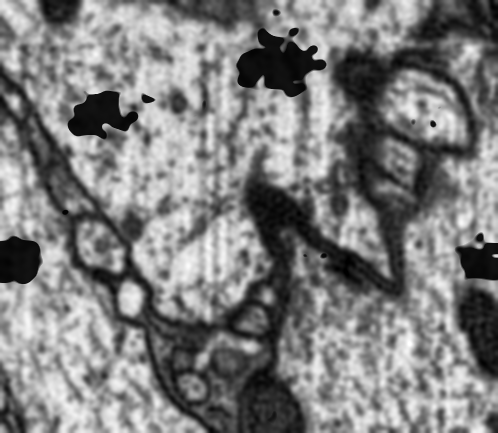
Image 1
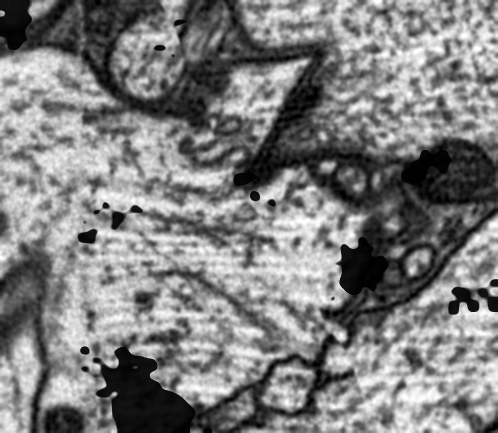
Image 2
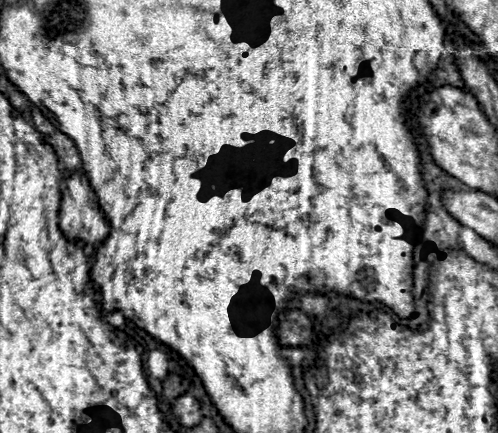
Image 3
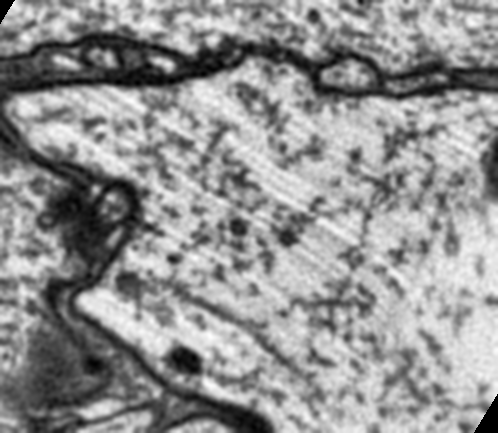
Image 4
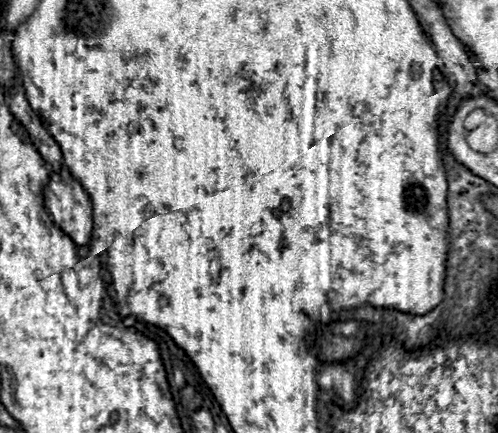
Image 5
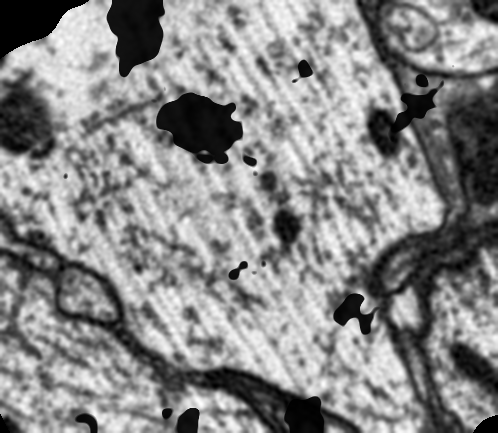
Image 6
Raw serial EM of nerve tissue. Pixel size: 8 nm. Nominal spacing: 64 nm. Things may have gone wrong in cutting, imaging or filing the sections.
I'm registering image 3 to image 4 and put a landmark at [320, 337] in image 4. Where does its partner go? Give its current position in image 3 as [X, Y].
[315, 92]

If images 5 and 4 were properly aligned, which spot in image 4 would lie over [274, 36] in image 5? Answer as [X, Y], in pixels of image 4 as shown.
[383, 349]

